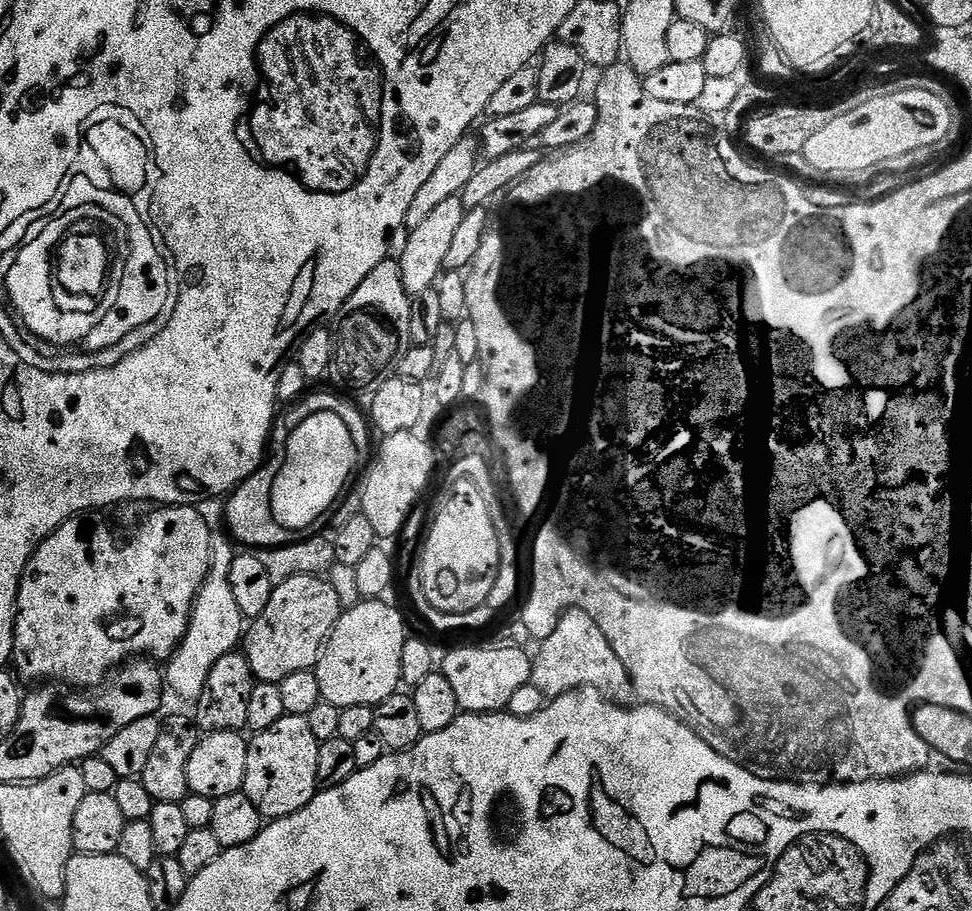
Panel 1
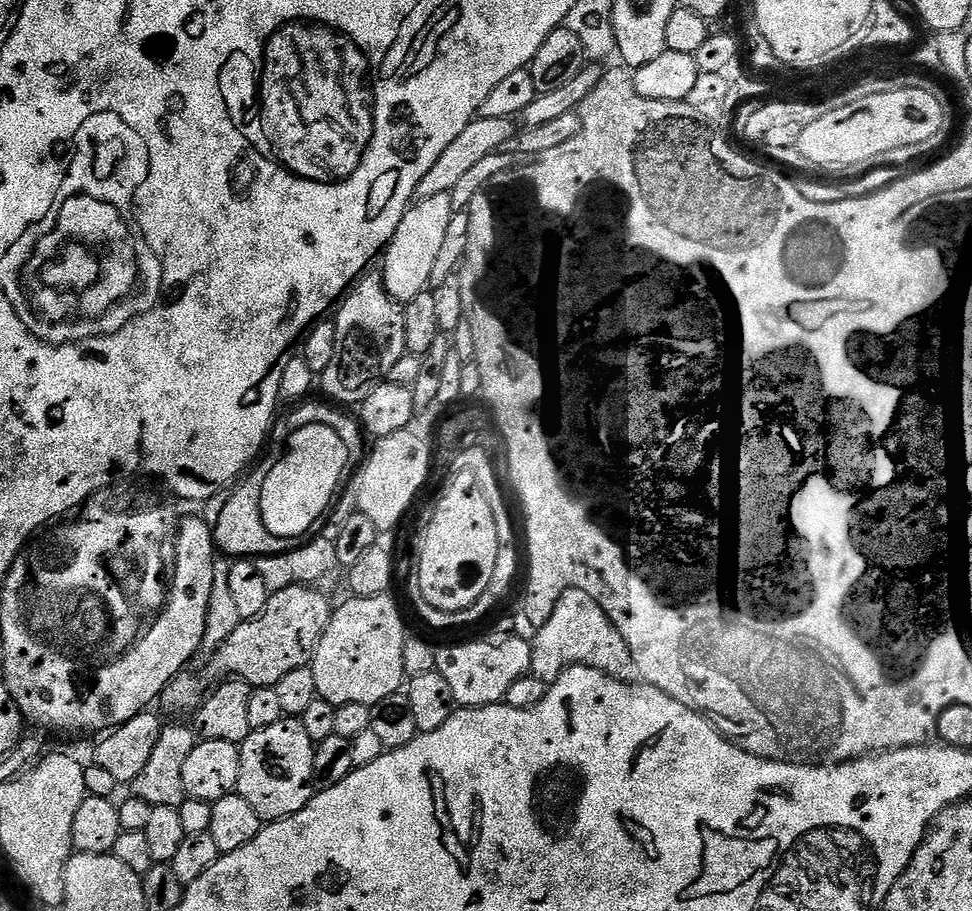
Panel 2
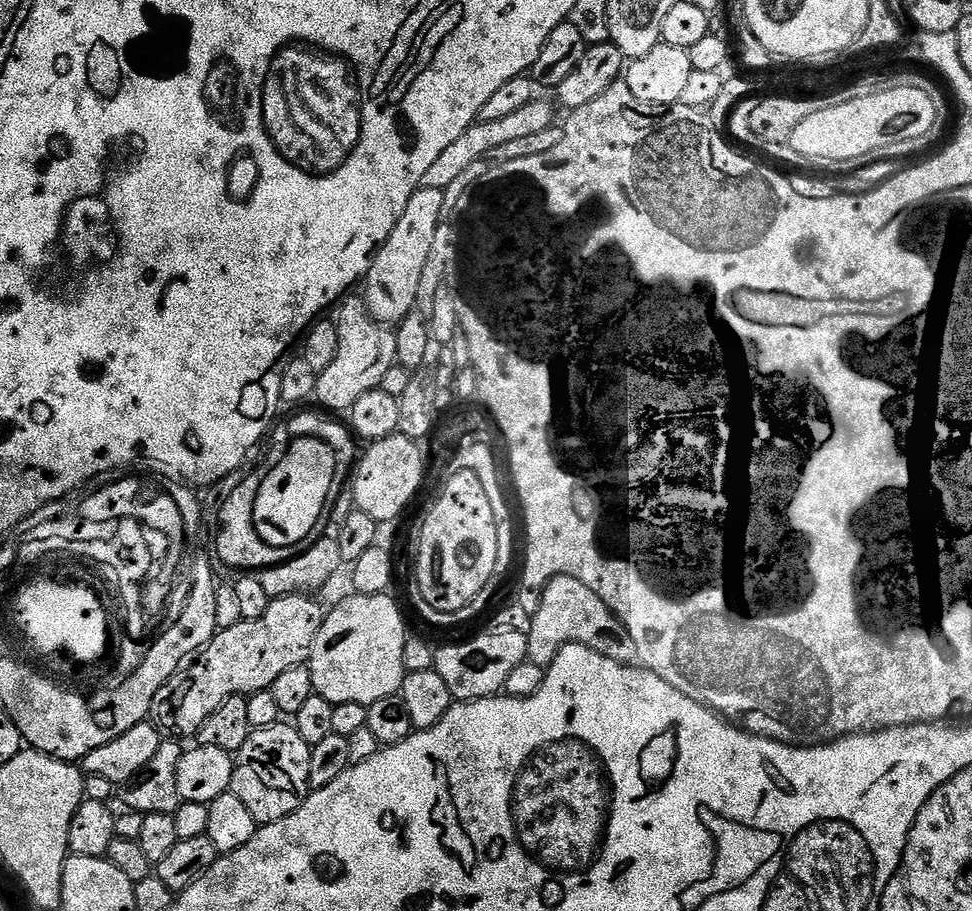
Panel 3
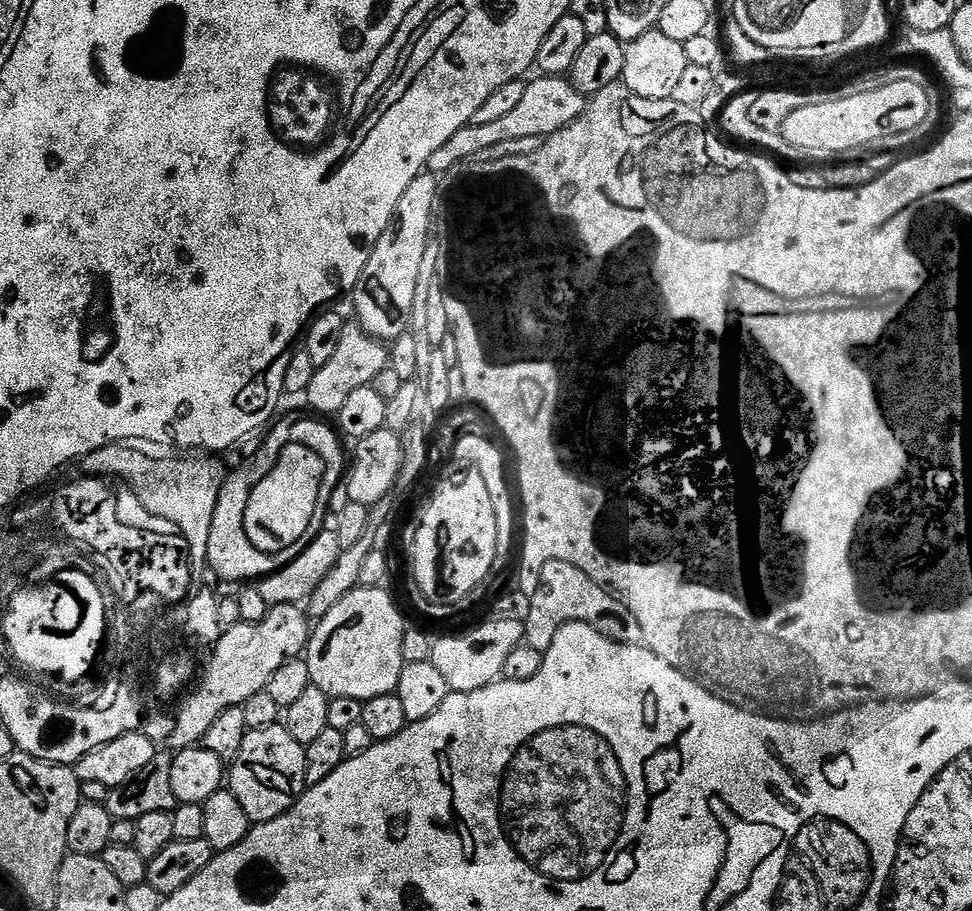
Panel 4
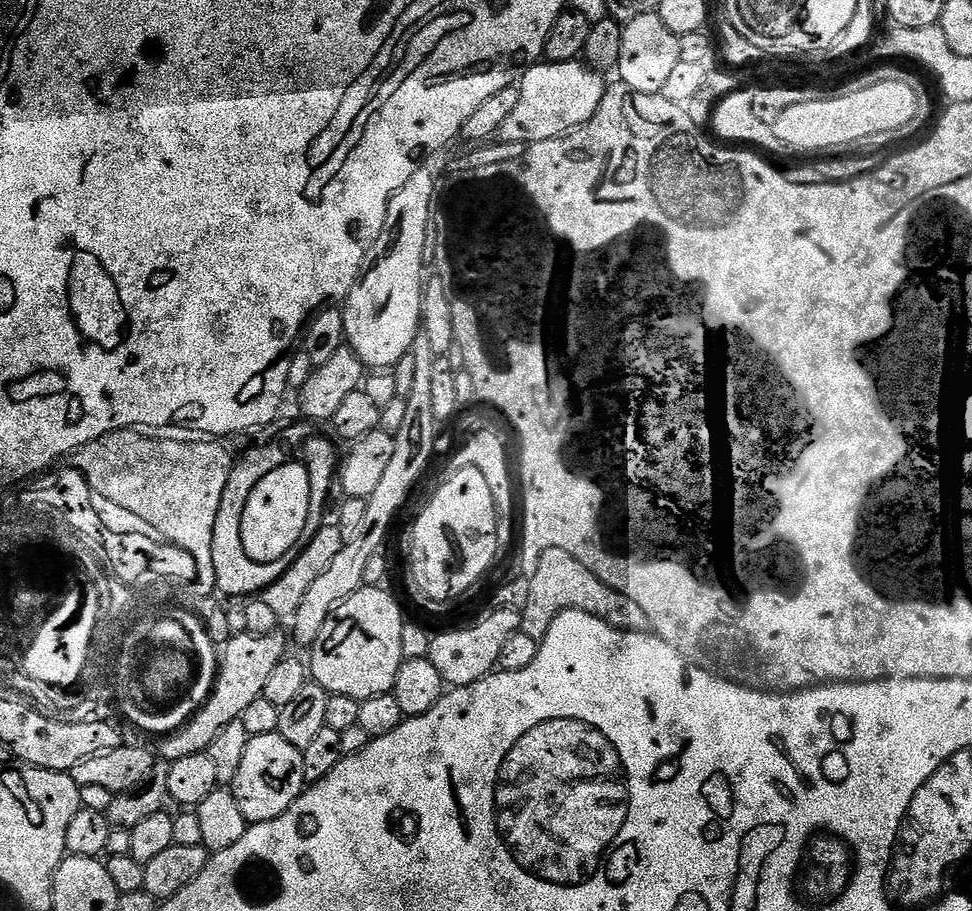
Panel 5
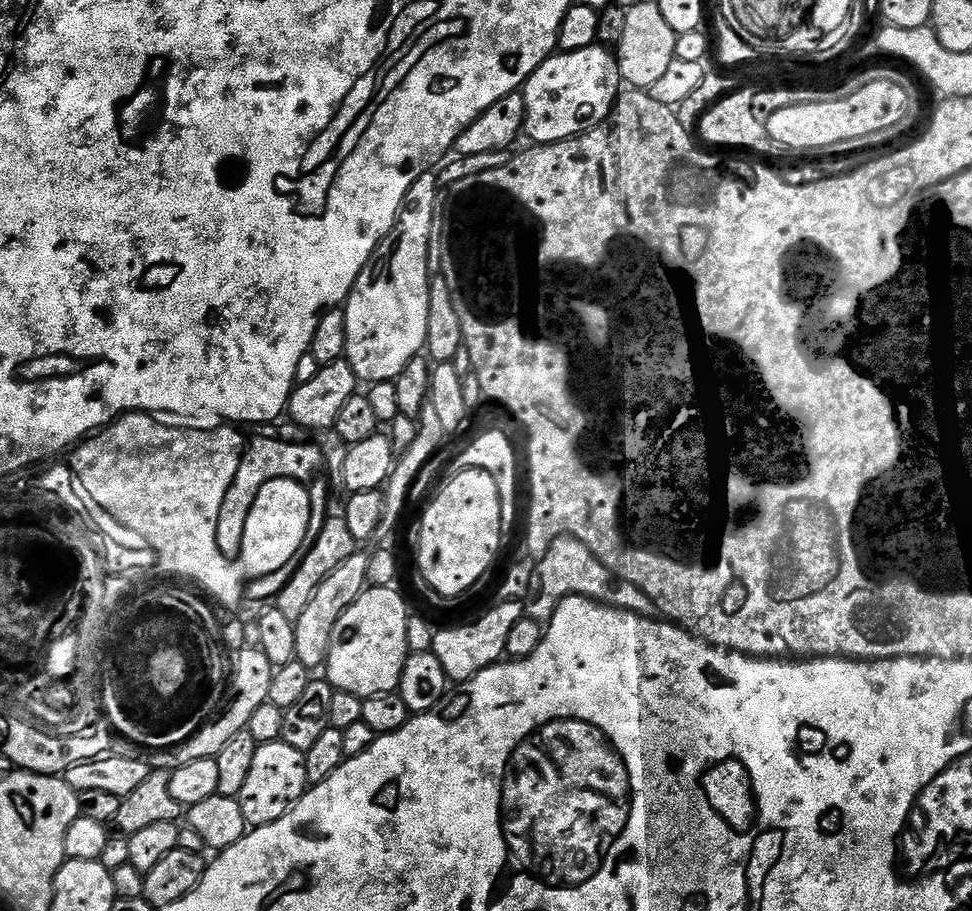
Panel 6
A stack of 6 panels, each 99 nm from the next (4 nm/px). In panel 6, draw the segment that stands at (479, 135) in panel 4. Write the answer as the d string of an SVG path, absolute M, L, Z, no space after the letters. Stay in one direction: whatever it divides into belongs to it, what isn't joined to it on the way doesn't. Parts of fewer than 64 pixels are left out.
M597 42L573 52L557 51L534 70L534 74L527 80L522 89L522 95L526 102L526 114L524 115L523 135L529 136L533 145L557 144L563 140L569 140L575 136L580 136L595 128L598 124L603 124L608 115L612 113L612 107L616 105L616 98L622 91L622 81L620 79L620 61L615 55L612 56L605 45Z

